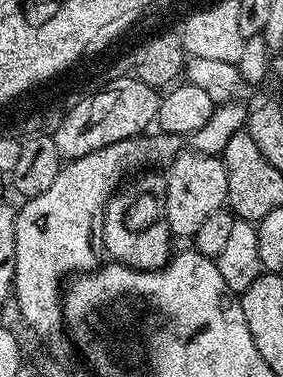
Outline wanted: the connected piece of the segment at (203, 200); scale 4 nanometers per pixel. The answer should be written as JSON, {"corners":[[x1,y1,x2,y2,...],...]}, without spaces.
{"corners":[[183,151,169,162,165,170,166,218,171,234,175,238,193,239,208,218,226,205,228,195,228,171,221,156,213,153]]}

